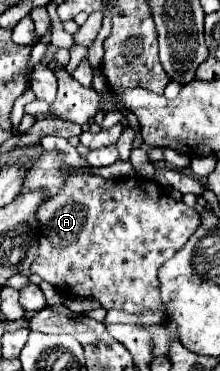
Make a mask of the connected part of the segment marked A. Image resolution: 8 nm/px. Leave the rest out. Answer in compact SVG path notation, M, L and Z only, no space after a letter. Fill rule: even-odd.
M73 175L65 187L39 207L41 237L39 257L31 265L43 281L73 297L97 299L105 309L119 309L127 313L143 313L149 309L165 309L159 297L157 269L173 257L199 227L199 213L183 201L175 201L157 181L129 177L129 179L101 179L95 175Z

